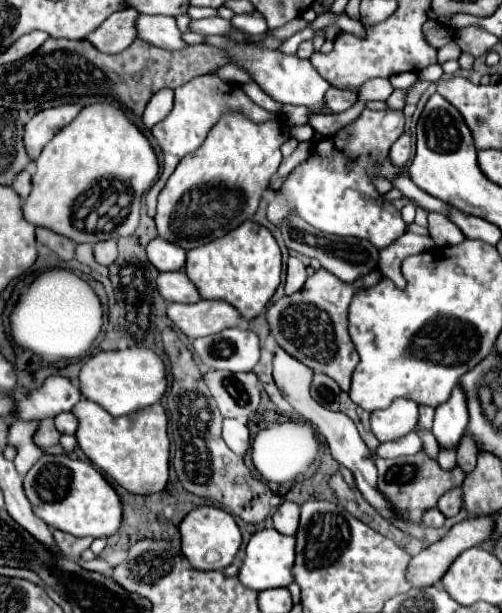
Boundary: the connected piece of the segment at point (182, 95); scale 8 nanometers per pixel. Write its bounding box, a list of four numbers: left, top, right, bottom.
[147,74,275,218]

